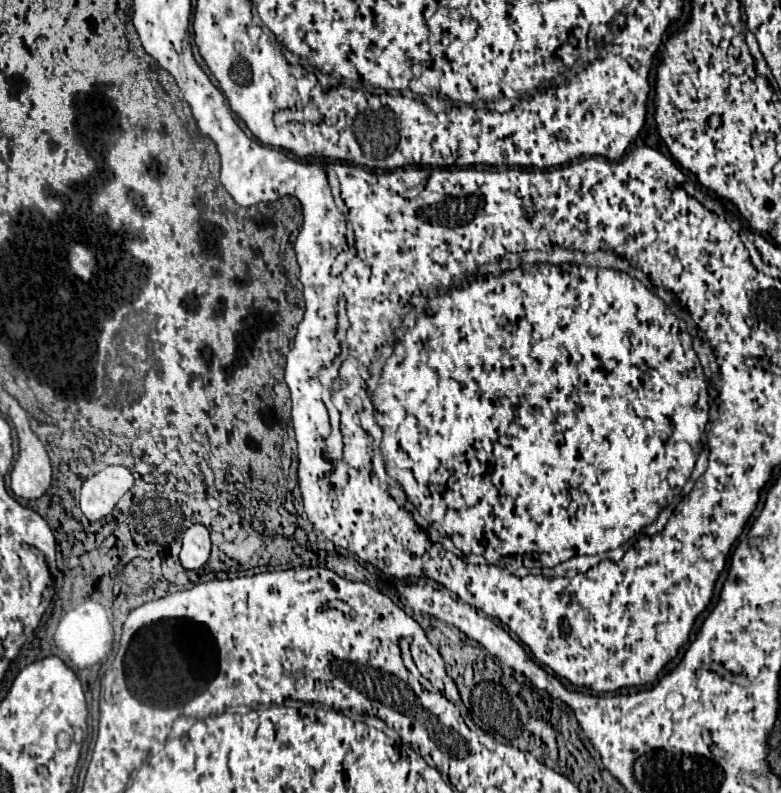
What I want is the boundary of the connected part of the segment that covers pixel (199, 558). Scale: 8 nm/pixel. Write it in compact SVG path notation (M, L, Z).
M193 524L183 534L183 544L179 554L179 562L183 570L199 570L207 562L209 552L211 552L209 530L203 524Z

